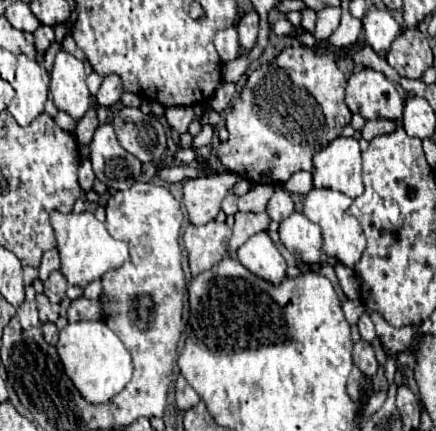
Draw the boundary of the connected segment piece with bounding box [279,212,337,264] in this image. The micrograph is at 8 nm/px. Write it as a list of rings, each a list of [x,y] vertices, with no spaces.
[[[293,212],[289,218],[281,220],[279,238],[281,244],[303,262],[337,264],[333,258],[321,252],[321,228],[309,222],[301,212]]]

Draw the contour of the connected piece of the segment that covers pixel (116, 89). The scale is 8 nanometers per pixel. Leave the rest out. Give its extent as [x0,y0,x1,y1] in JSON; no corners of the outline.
[97,74,123,108]

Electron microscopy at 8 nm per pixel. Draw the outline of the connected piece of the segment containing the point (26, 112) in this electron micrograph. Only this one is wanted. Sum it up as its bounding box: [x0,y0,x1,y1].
[7,54,49,126]

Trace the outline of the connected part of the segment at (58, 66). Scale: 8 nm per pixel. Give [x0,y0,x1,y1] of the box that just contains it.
[51,50,89,120]

